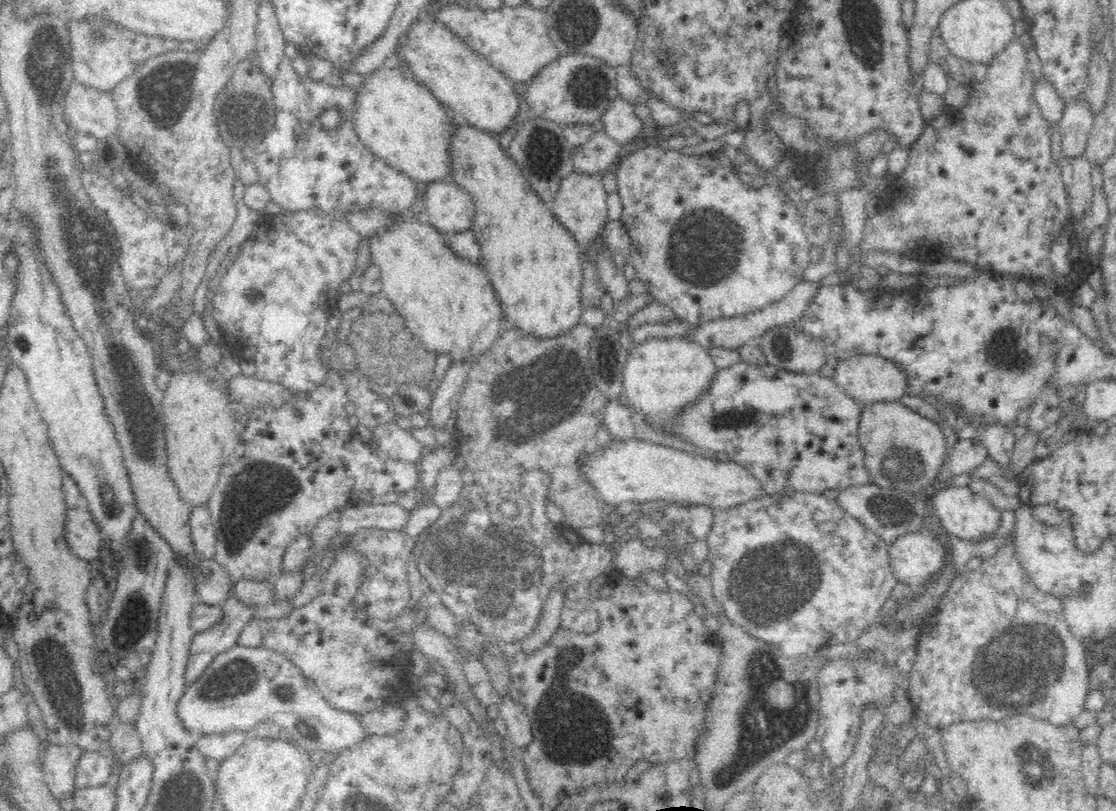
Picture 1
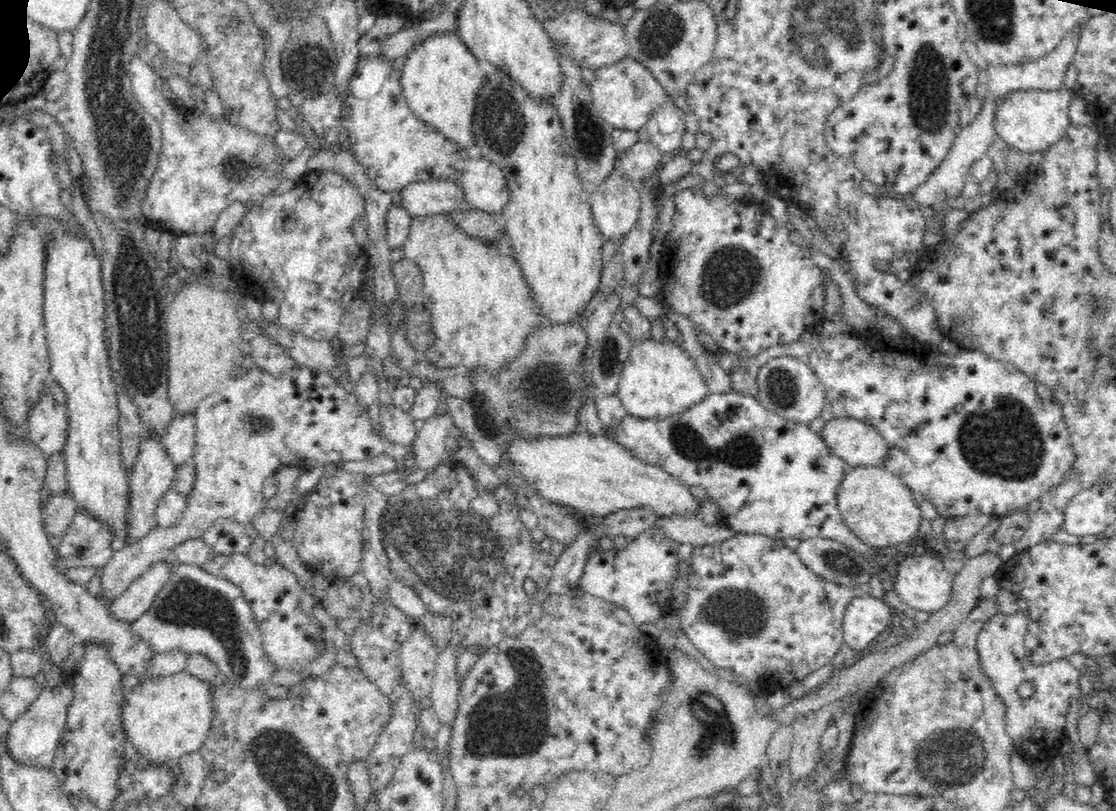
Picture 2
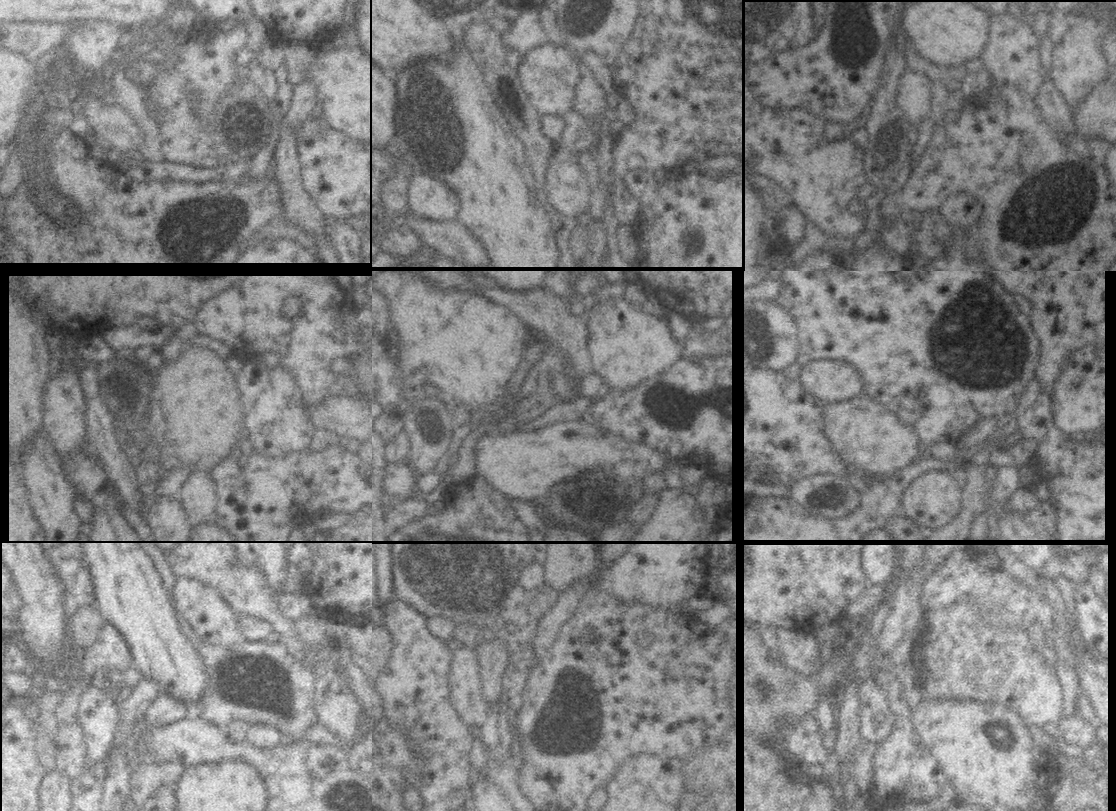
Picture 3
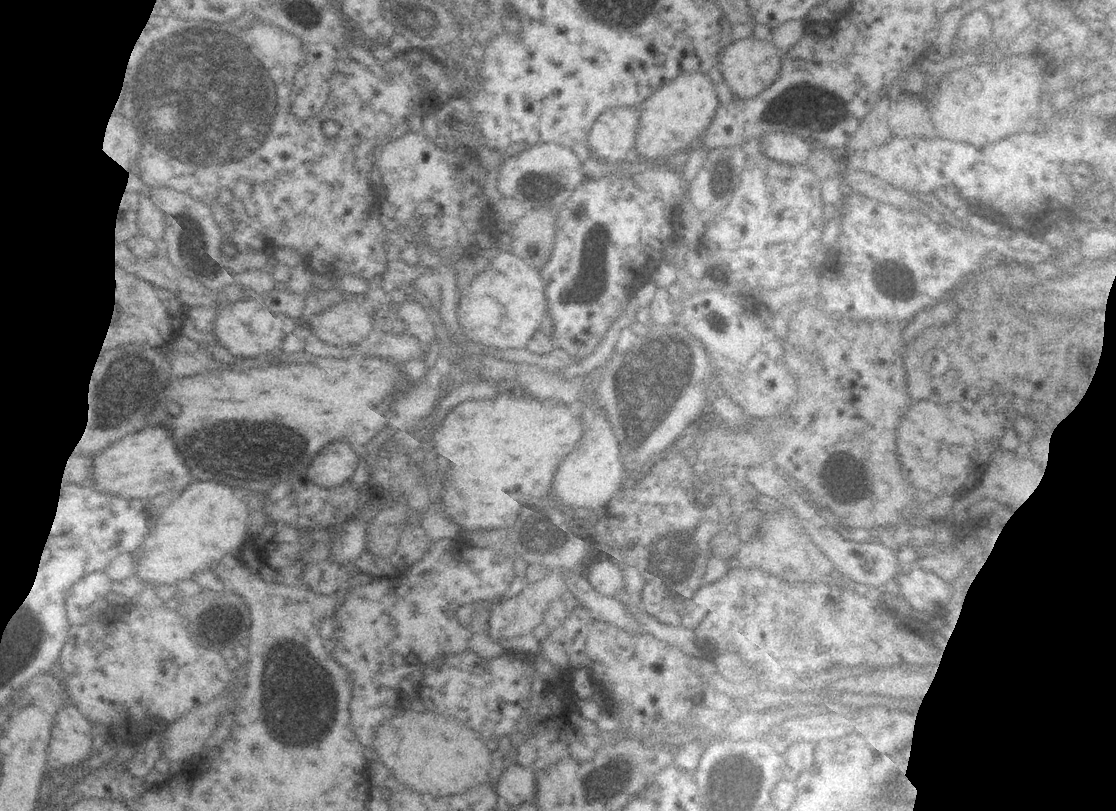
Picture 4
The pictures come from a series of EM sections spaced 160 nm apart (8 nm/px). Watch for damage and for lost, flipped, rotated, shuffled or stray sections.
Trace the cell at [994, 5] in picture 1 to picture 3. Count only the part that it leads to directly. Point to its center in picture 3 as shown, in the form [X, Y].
[947, 30]

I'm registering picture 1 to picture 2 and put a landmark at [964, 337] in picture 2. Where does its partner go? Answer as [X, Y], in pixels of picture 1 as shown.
[942, 256]

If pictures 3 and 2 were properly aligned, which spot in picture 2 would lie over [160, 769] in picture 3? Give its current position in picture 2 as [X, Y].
[94, 678]

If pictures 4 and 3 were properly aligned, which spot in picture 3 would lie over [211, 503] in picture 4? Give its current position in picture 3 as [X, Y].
[356, 89]

